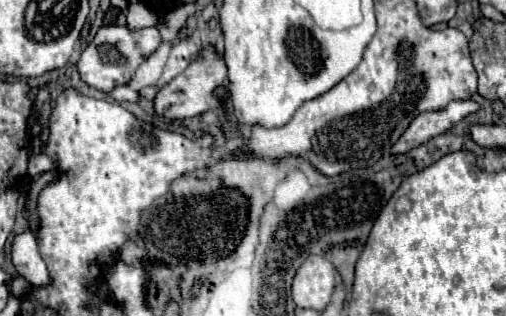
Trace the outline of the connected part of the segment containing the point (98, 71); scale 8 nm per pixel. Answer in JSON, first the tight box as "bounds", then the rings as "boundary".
{"bounds":[77,26,161,92],"boundary":[[[103,26],[99,28],[95,40],[83,50],[81,58],[77,60],[77,70],[81,74],[81,80],[89,86],[111,92],[115,86],[125,84],[129,76],[137,70],[137,66],[151,56],[157,46],[161,44],[161,34],[157,28],[141,28],[137,32],[131,32],[127,26]]]}

